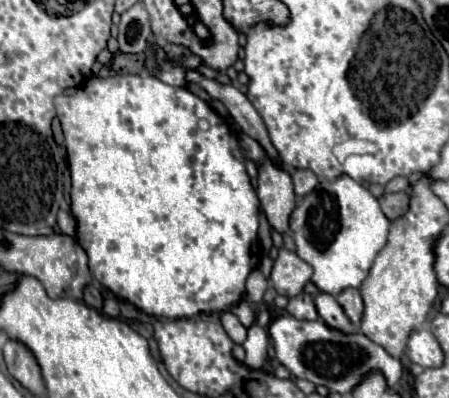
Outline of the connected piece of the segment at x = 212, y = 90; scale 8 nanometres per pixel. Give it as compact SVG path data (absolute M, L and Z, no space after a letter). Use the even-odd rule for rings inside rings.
M191 68L185 70L185 80L201 86L211 98L223 102L225 108L229 110L231 118L241 126L241 130L245 134L249 134L251 138L255 138L265 148L265 152L269 154L269 158L273 158L275 162L279 162L277 150L273 148L273 144L271 144L271 140L267 136L263 118L259 116L259 112L255 112L255 106L247 100L247 96L239 88L235 88L233 84L225 86L225 84L221 84L221 82L217 82L213 78L207 78L201 72L191 70Z

